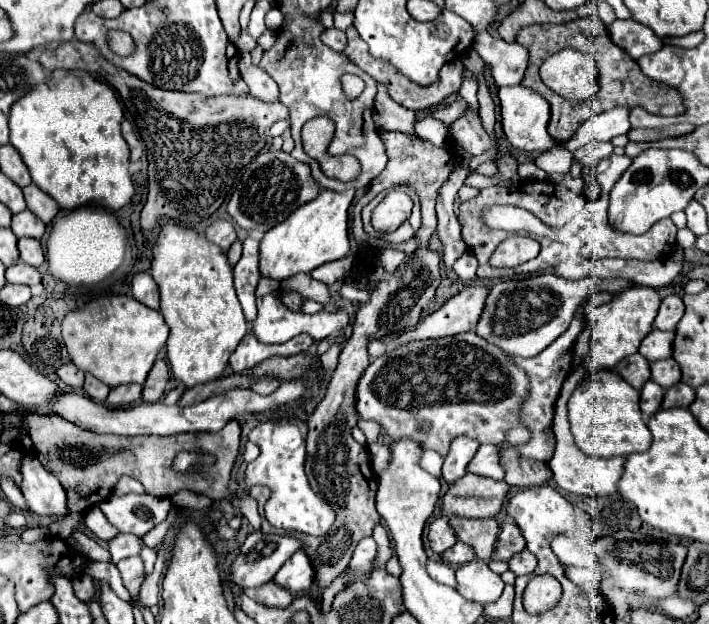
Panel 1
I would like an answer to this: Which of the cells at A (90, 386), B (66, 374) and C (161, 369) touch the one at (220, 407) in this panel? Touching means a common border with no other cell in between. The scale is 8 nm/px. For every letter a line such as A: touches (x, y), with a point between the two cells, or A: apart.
A: touches (91, 398)
B: touches (72, 389)
C: touches (150, 402)

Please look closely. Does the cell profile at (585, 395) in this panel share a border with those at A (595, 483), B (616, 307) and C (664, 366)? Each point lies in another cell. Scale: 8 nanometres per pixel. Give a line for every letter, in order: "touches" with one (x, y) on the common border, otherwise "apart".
A: touches (573, 437)
B: touches (600, 369)
C: apart

